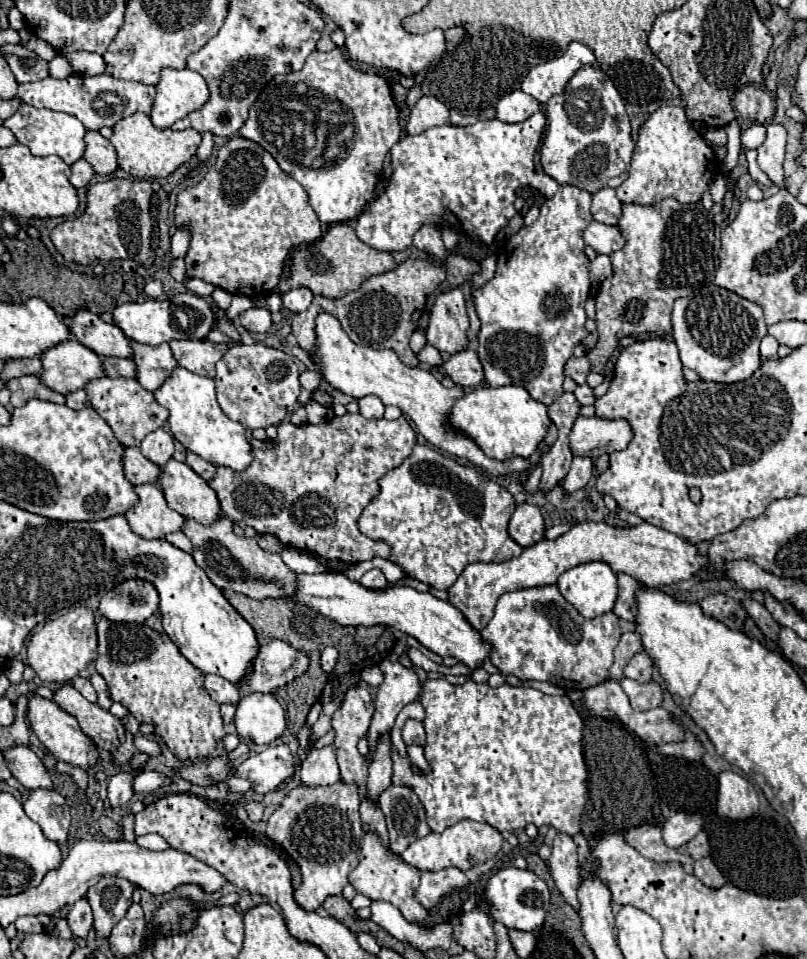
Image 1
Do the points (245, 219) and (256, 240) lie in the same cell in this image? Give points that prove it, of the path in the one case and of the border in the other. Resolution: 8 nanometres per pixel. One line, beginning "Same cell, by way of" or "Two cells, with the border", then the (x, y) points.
Same cell, by way of (254, 228)

